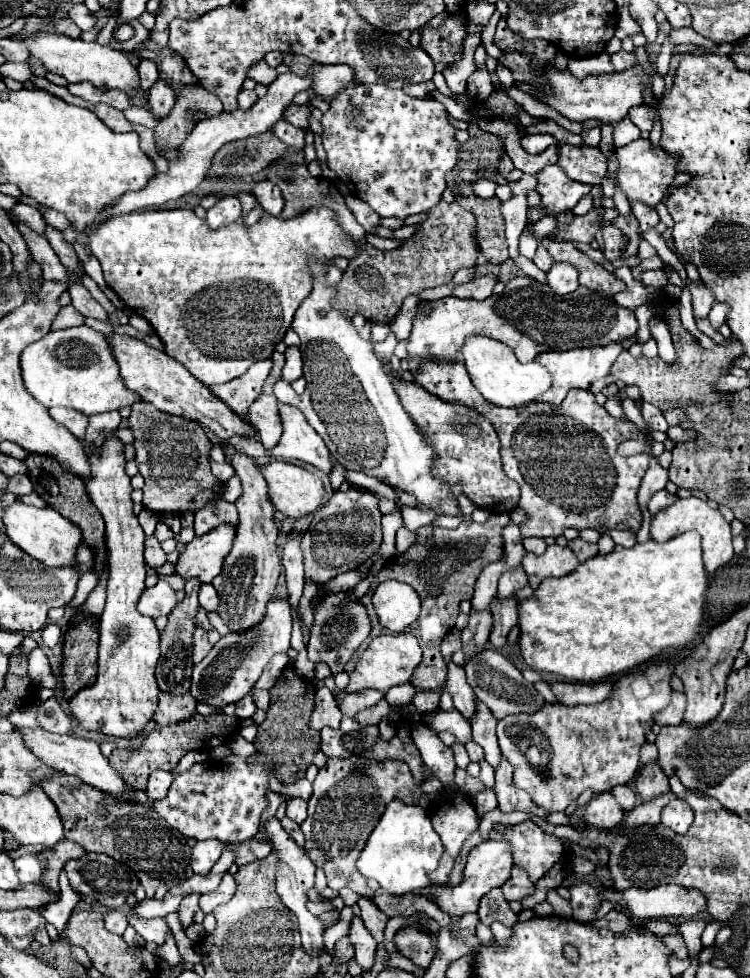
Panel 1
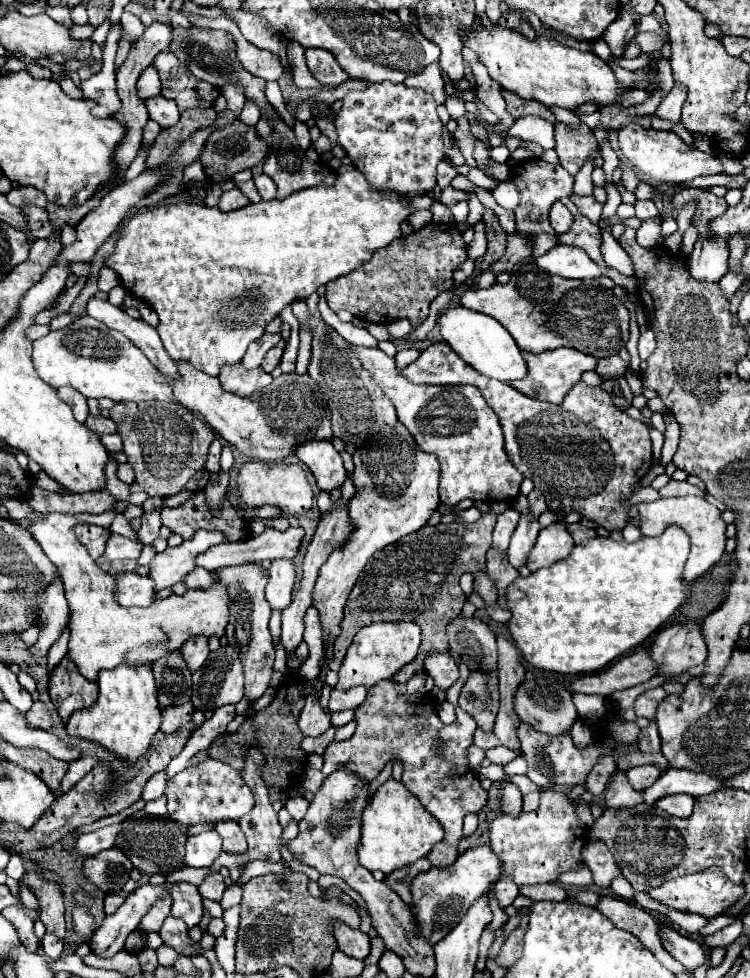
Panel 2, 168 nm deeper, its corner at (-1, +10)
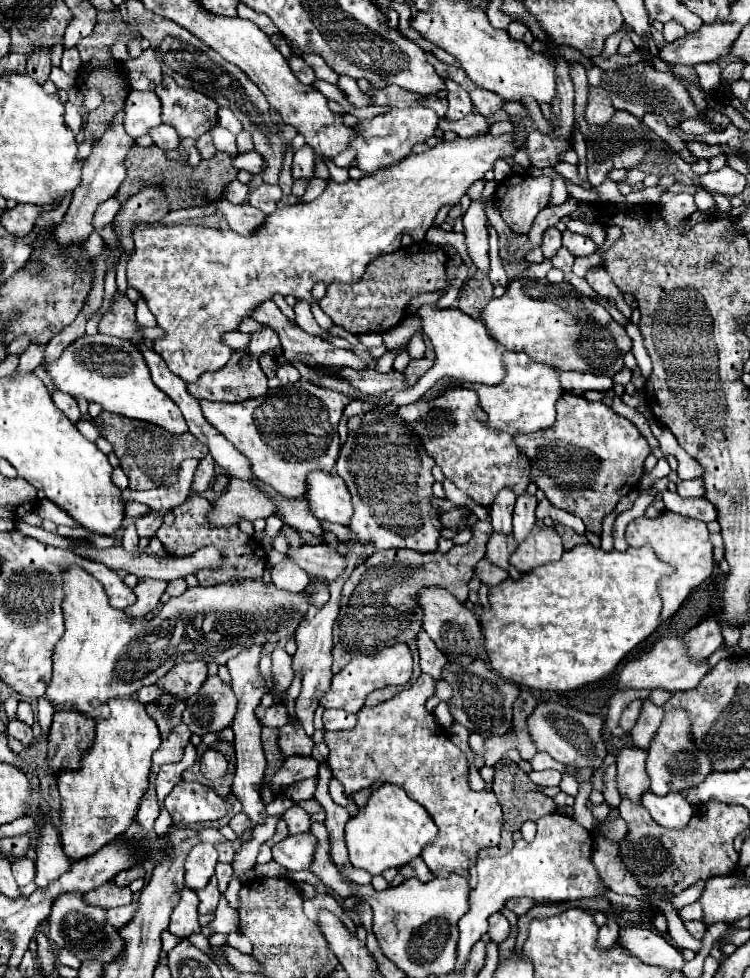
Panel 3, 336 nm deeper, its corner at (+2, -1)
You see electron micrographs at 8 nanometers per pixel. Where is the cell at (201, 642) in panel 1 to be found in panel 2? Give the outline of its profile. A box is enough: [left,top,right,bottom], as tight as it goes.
[180,636,210,672]

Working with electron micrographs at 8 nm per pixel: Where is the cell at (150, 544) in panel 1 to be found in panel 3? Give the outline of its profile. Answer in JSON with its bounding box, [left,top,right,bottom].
[135,511,163,537]

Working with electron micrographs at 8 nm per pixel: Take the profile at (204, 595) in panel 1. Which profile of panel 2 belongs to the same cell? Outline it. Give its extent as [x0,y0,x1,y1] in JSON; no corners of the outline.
[182,568,214,588]

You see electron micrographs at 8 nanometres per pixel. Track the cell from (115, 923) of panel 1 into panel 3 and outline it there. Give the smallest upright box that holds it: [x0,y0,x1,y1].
[107,901,137,927]

